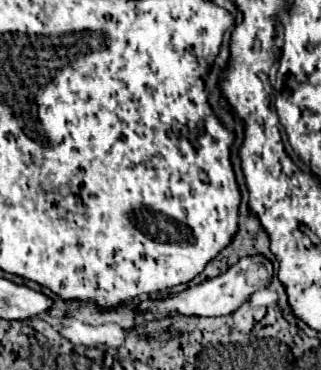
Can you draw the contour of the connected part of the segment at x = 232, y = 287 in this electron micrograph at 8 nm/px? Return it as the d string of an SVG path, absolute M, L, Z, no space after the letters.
M248 255L242 257L238 263L234 263L226 273L208 279L196 287L190 287L178 295L170 295L162 301L144 301L140 305L140 311L150 311L152 315L164 317L164 315L198 315L198 317L210 317L210 315L228 315L232 311L236 311L240 305L244 305L248 301L248 297L252 293L256 293L258 289L264 289L274 277L274 265L270 259L266 259L264 255Z

